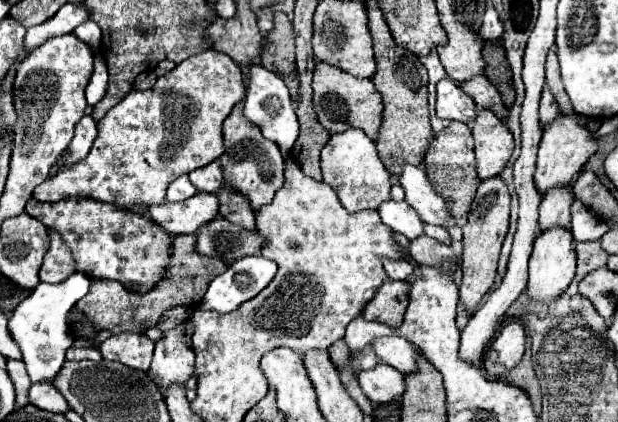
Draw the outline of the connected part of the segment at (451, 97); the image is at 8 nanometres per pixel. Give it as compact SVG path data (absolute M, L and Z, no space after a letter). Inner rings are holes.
M443 78L437 84L437 116L447 120L471 122L477 116L477 108L471 96L467 96L457 82Z

